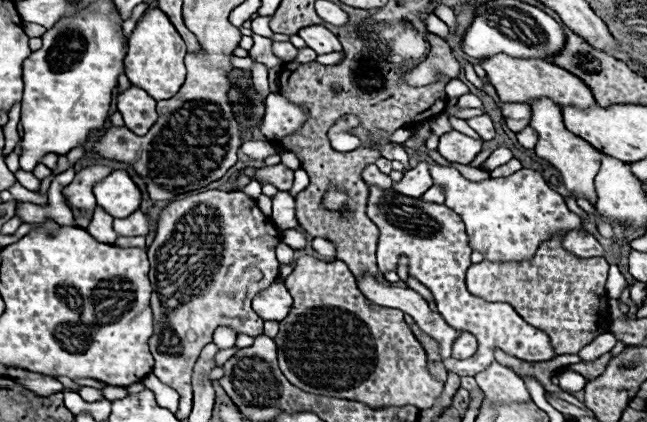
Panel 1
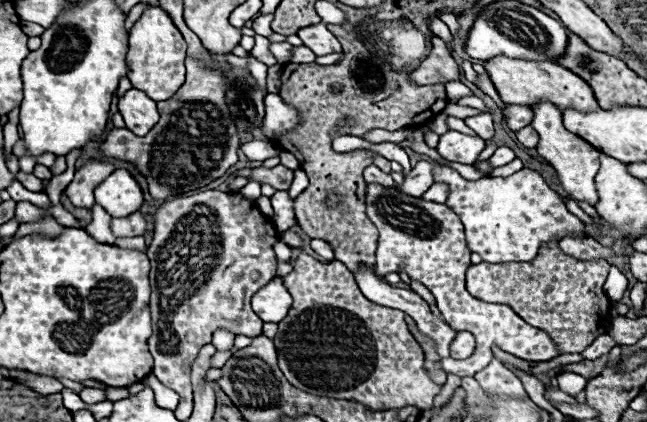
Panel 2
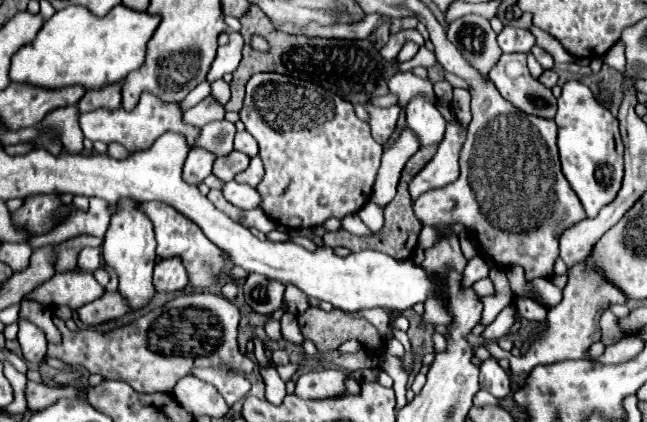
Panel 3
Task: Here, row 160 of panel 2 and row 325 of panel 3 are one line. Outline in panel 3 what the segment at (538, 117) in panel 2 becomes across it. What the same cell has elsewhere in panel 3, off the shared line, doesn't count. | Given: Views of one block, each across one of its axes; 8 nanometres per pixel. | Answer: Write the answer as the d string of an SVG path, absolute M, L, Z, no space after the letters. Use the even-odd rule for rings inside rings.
M588 258L580 264L574 264L568 274L568 284L564 288L564 298L558 306L548 310L546 318L546 330L538 336L538 340L530 346L530 350L514 358L510 356L510 370L512 374L530 372L538 364L554 364L564 360L592 360L588 357L590 344L600 340L600 316L612 306L612 304L626 304L626 294L612 284L600 270L590 266Z

